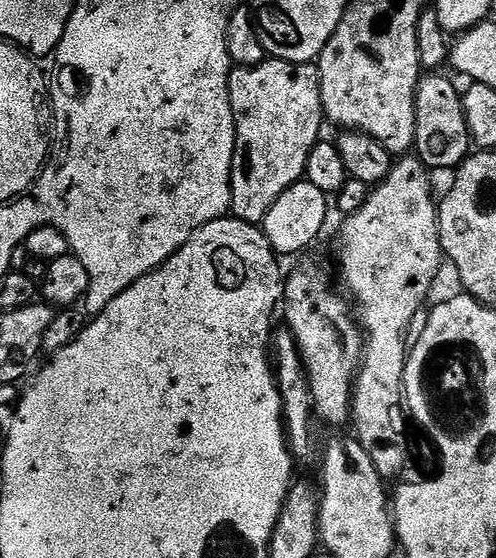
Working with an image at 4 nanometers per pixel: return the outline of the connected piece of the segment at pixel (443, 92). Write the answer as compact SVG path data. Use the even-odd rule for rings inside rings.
M426 75L419 80L418 94L414 100L416 107L416 135L414 149L416 156L427 170L450 169L457 170L458 166L471 156L472 142L468 123L464 119L462 93L446 77Z

